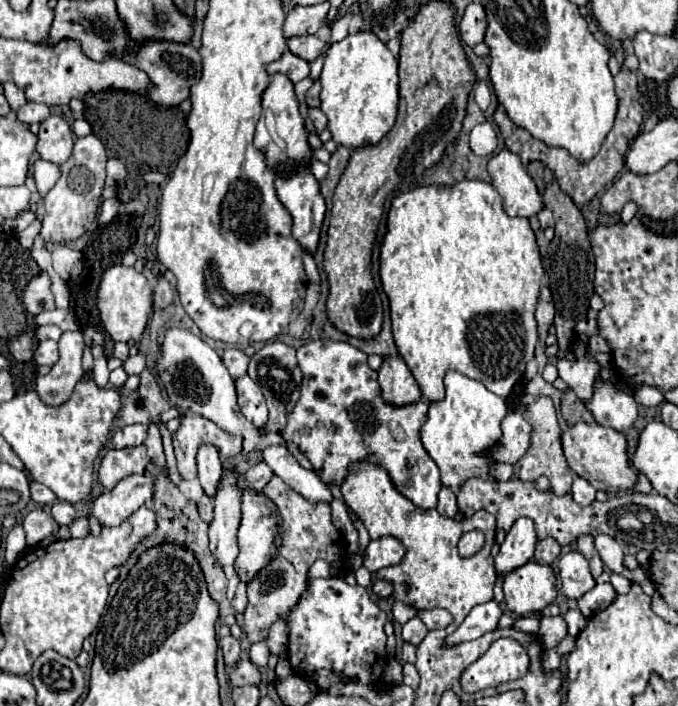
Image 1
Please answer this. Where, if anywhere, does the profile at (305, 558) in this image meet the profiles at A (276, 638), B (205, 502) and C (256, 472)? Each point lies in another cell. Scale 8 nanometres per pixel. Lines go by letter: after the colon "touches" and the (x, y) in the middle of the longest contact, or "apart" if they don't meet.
A: touches (272, 625)
B: apart
C: touches (267, 483)

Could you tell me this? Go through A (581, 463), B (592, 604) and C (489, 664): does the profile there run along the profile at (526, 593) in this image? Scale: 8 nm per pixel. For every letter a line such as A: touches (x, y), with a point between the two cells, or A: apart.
A: apart
B: apart
C: apart

